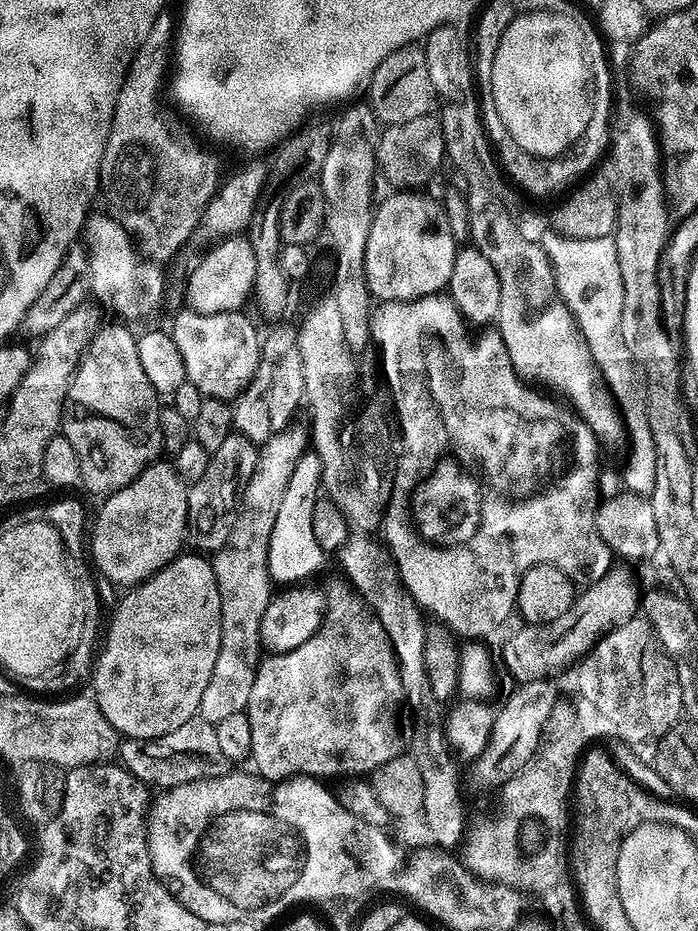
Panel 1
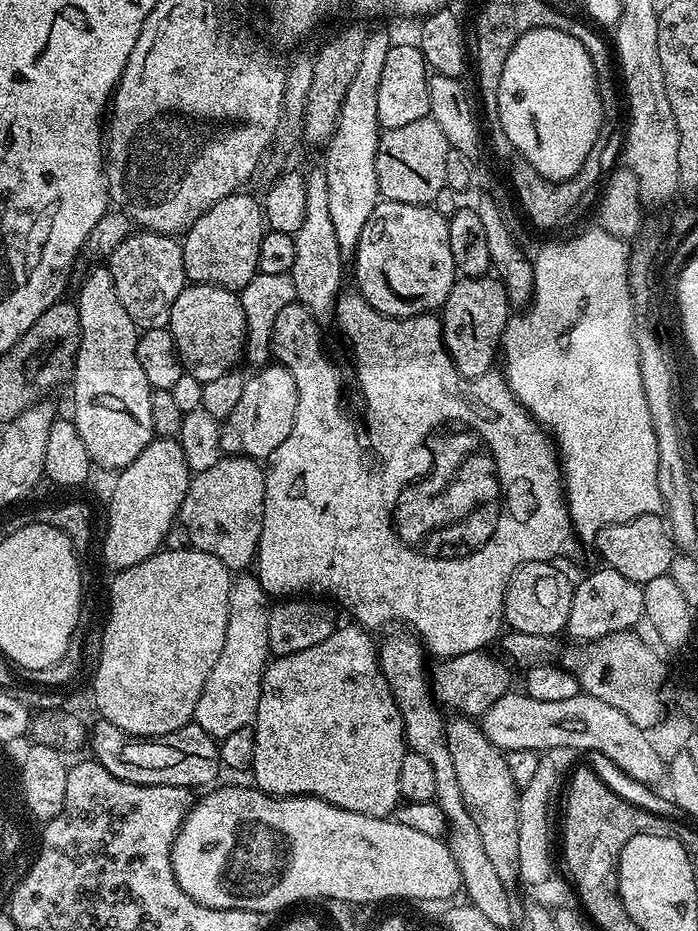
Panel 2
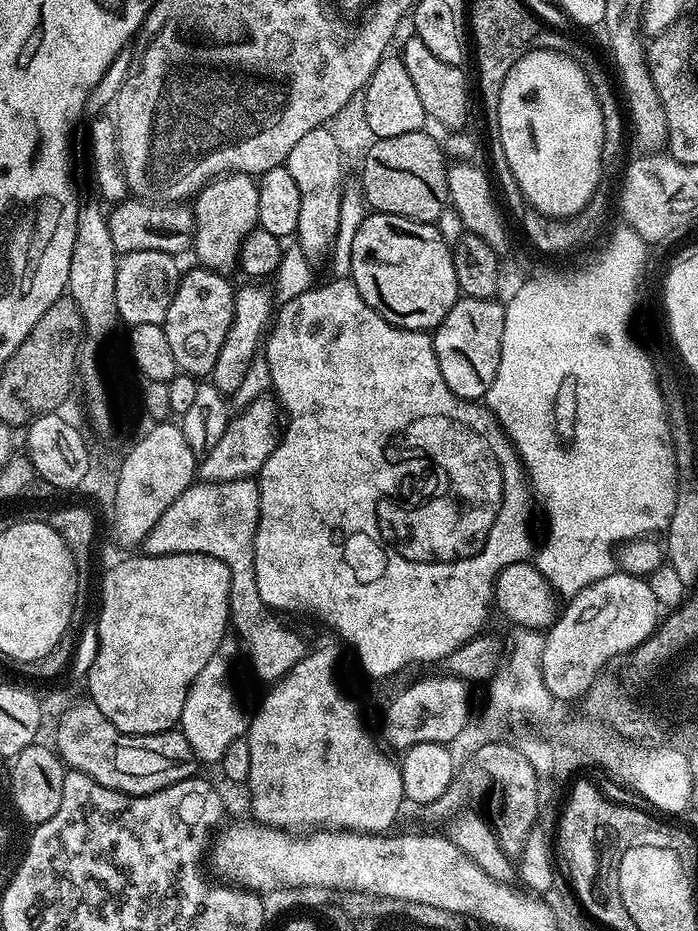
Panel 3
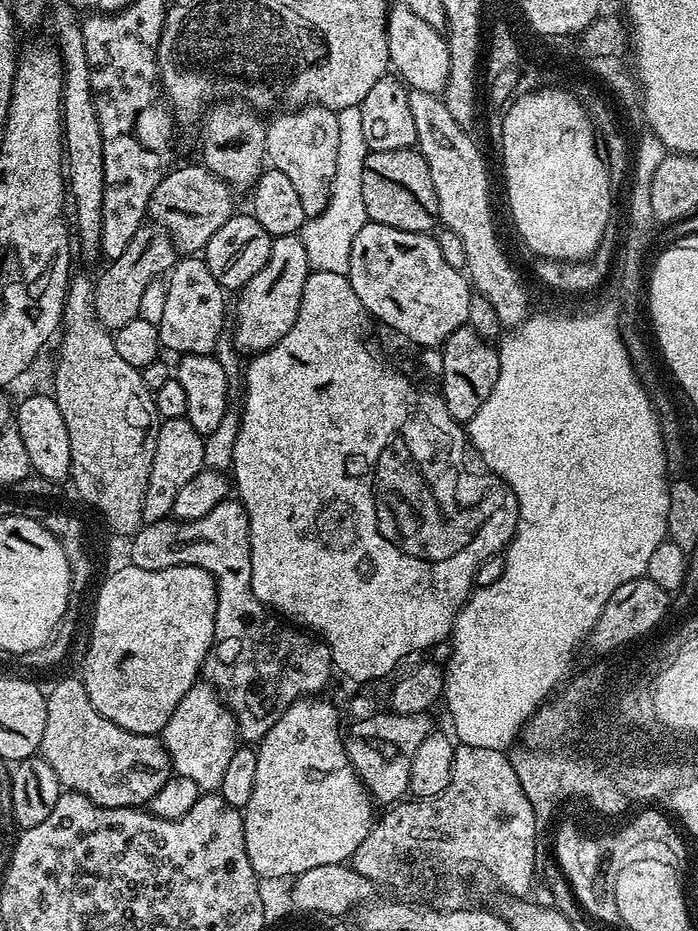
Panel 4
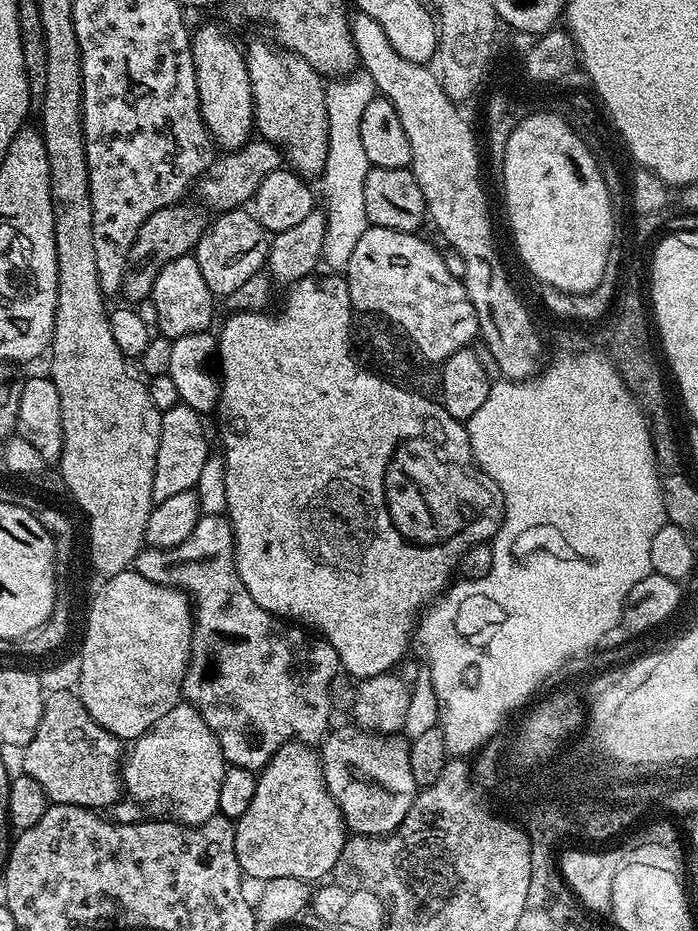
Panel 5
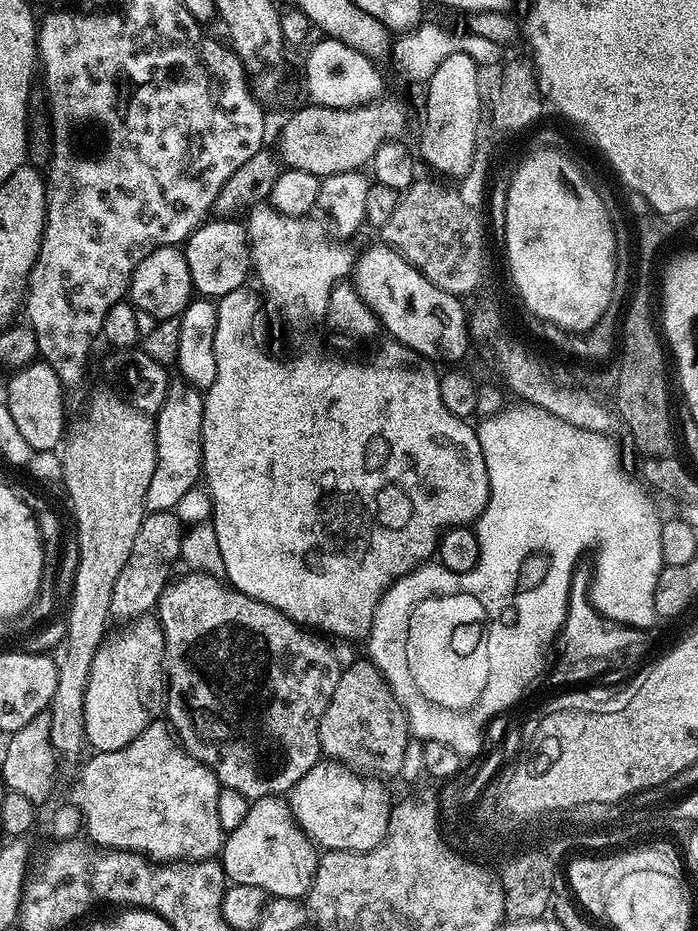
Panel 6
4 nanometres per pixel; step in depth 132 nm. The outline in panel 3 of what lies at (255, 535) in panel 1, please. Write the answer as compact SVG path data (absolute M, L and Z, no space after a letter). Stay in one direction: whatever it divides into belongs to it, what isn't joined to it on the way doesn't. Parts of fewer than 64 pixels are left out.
M221 650L202 666L198 678L190 686L186 694L186 706L182 706L182 714L178 725L179 731L184 733L186 742L190 742L190 750L194 750L197 761L201 765L219 765L226 750L235 739L247 733L250 723L249 713L244 713L232 684L228 681L227 651Z

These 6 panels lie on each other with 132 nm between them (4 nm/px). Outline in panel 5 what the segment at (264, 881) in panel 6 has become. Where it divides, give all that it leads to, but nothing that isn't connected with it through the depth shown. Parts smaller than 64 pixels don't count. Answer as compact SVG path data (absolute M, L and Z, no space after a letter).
M293 742L283 744L256 777L256 789L246 812L234 824L234 850L238 854L240 871L257 882L274 878L296 878L309 882L323 881L323 876L335 864L341 863L346 841L346 825L340 808L332 800L324 781L320 753L315 747Z

